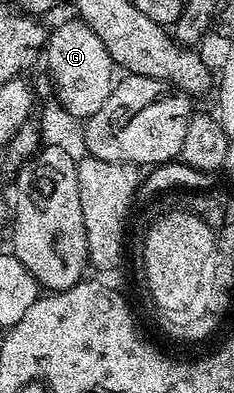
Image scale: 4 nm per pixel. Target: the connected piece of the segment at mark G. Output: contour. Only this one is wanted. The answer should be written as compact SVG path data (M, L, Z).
M71 18L48 33L46 56L56 101L80 120L90 118L95 112L99 112L115 85L115 67L99 36L82 20Z

